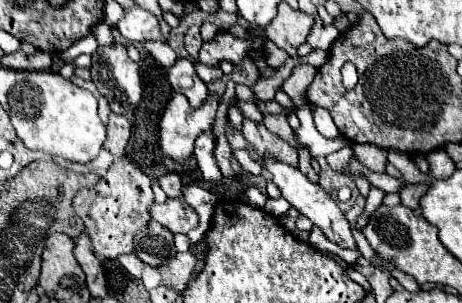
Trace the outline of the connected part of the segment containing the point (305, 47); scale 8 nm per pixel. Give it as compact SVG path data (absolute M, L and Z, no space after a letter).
M316 16L314 30L310 32L308 42L306 42L306 44L302 44L302 46L298 48L298 54L300 56L306 56L306 54L310 54L310 50L312 50L312 48L330 50L332 42L336 40L336 36L338 36L338 34L340 34L340 32L338 32L338 28L336 28L336 26L324 26L324 24L320 22L320 18Z

